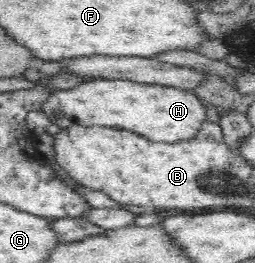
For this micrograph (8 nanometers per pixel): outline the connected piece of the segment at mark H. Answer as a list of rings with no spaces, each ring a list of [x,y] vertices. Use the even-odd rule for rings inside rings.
[[[94,78],[68,90],[58,89],[47,98],[43,111],[61,128],[72,124],[104,124],[137,133],[154,143],[192,142],[208,123],[206,106],[195,91],[132,80]]]

